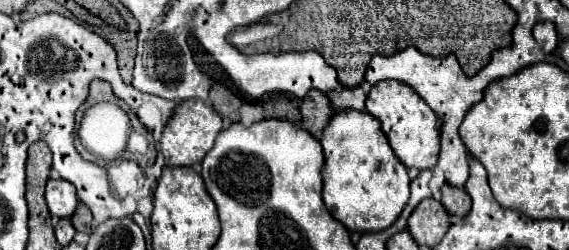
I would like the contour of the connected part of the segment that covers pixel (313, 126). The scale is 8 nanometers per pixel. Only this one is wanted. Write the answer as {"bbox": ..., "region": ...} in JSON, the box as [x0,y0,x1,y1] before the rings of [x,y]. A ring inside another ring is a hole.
{"bbox":[299,89,333,135],"region":[[[311,89],[305,99],[299,105],[301,111],[301,127],[309,131],[311,135],[321,135],[325,125],[329,123],[329,117],[333,115],[333,107],[325,93]]]}

